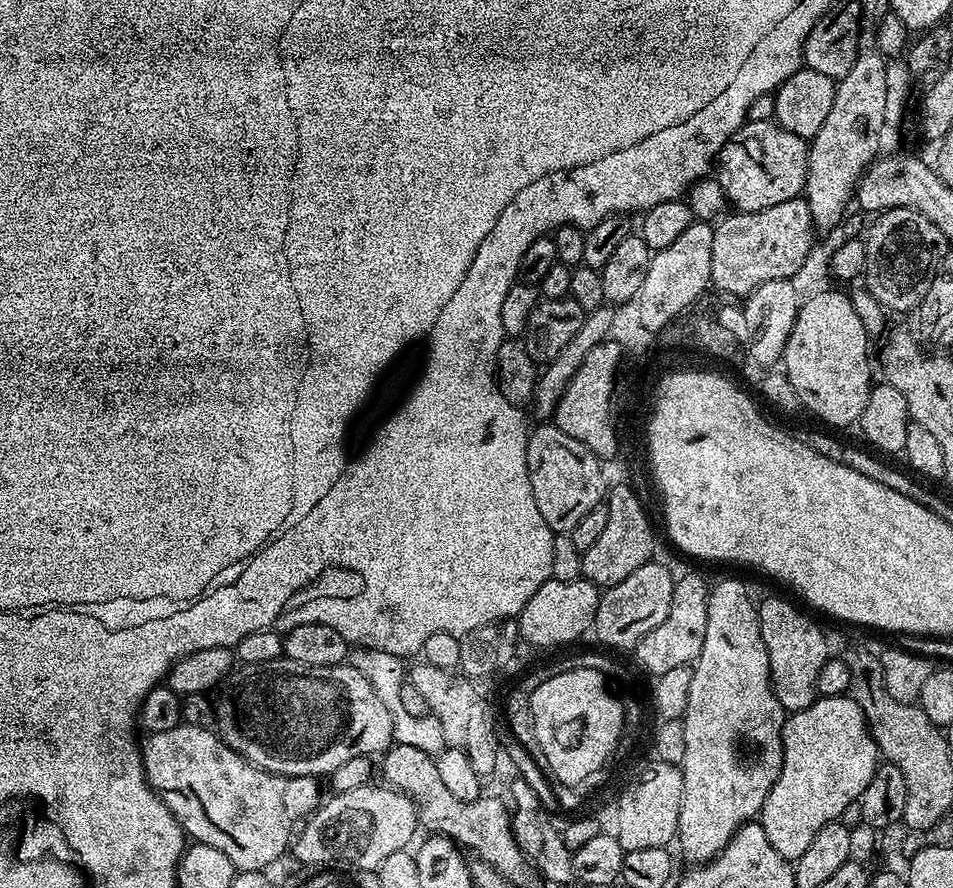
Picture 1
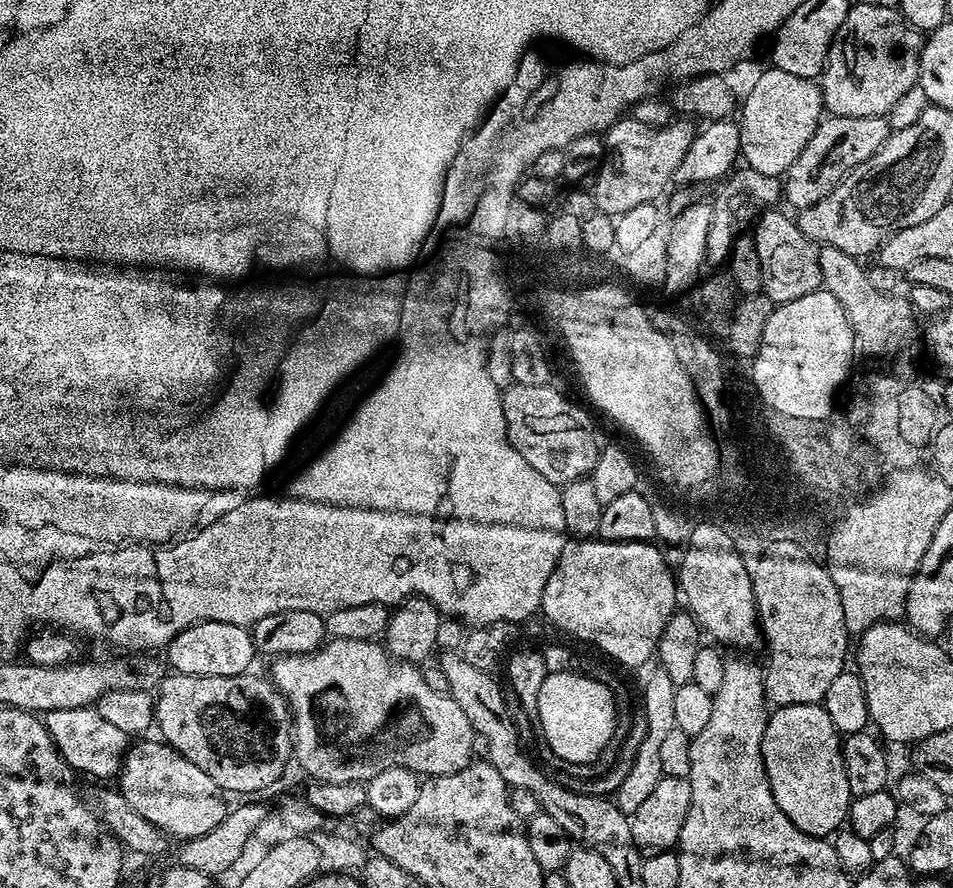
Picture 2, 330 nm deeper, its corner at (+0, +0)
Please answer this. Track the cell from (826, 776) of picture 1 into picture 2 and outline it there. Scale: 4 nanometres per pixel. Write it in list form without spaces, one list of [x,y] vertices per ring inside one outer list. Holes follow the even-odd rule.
[[[823,703],[776,708],[768,717],[768,725],[762,734],[762,758],[774,802],[778,802],[782,814],[808,836],[831,837],[847,821],[848,808],[854,797],[847,782],[841,743],[841,733],[836,731],[834,722],[830,722],[830,714],[826,714]]]

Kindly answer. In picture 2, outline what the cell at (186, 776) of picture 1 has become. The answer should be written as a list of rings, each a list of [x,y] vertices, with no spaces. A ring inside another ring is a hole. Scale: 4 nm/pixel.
[[[95,707],[87,708],[71,708],[70,710],[50,710],[43,713],[44,729],[50,734],[50,738],[54,742],[54,746],[60,751],[60,757],[65,760],[72,768],[73,772],[88,776],[97,776],[100,782],[108,782],[108,780],[117,775],[120,765],[124,758],[124,753],[130,747],[130,736],[118,730],[112,723],[106,722],[102,715],[96,712]]]

